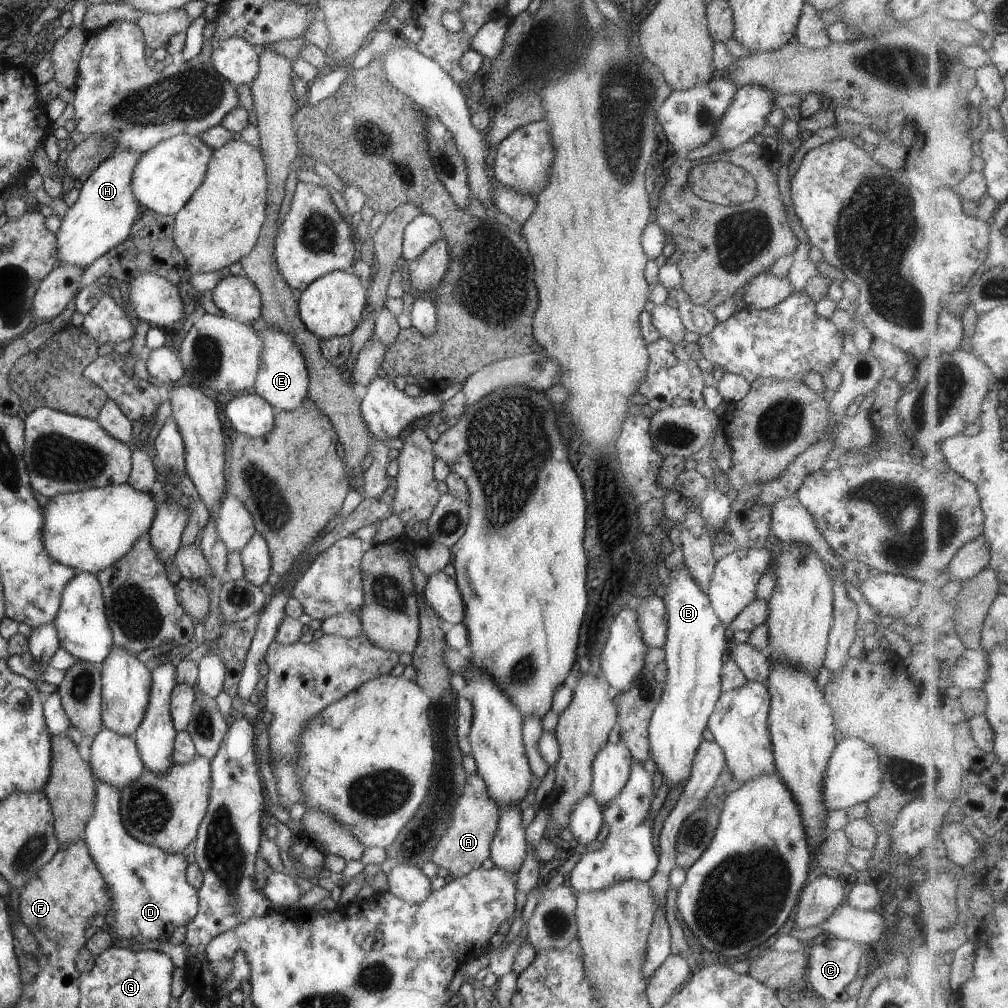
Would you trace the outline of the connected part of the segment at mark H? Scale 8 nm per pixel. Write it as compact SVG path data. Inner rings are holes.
M113 151L108 159L102 160L81 179L80 191L75 203L67 207L55 235L56 262L84 268L98 256L125 240L131 225L139 216L139 203L130 188L130 173L143 153Z

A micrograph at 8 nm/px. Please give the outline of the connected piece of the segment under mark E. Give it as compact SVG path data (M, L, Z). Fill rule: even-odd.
M256 322L249 324L262 338L262 353L257 376L253 383L253 392L277 411L293 410L302 403L308 389L308 370L302 354L289 335L271 329L266 323L257 330Z

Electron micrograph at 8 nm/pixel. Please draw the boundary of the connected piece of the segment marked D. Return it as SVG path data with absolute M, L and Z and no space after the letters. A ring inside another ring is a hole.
M94 780L92 812L81 838L100 872L108 893L113 896L105 914L105 928L118 938L137 942L168 941L175 926L186 924L198 907L196 890L186 881L187 862L182 853L169 854L135 840L123 826L120 794L107 783Z

